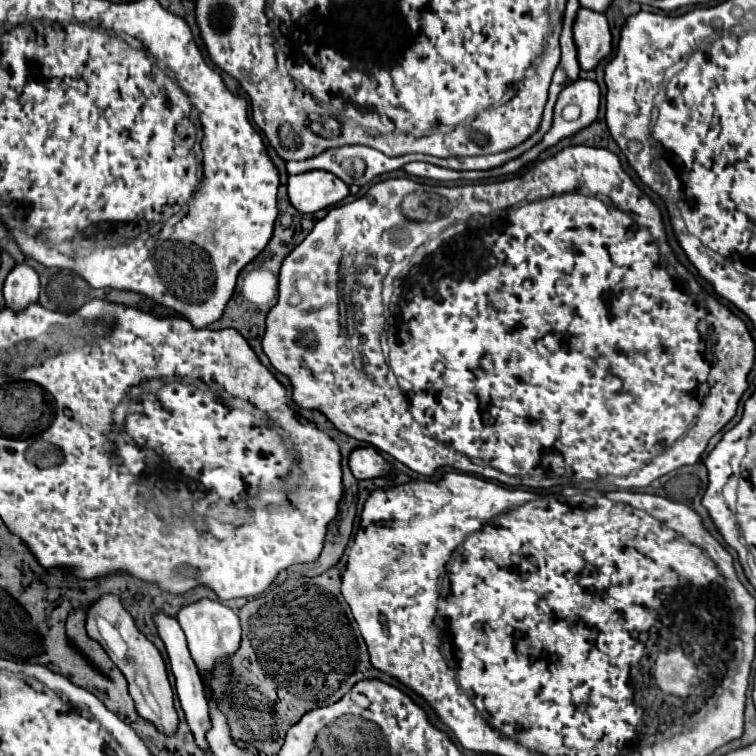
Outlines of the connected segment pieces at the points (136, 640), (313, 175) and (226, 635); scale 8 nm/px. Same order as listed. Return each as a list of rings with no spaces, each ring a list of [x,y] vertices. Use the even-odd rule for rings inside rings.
[[[106,593],[106,595],[102,595],[100,599],[96,599],[94,603],[90,603],[90,607],[88,607],[88,611],[86,611],[86,631],[88,631],[88,637],[90,637],[90,639],[98,641],[98,643],[104,647],[104,651],[110,655],[110,659],[116,663],[116,667],[118,667],[118,669],[124,673],[124,677],[128,679],[130,695],[132,695],[132,699],[134,699],[134,703],[136,703],[138,713],[140,713],[144,719],[152,721],[160,733],[166,733],[166,735],[174,733],[174,729],[178,727],[178,715],[176,715],[174,705],[172,705],[174,693],[172,693],[172,687],[170,687],[170,683],[168,683],[164,659],[162,659],[160,651],[138,631],[138,627],[136,627],[132,615],[126,611],[126,607],[122,605],[122,601],[120,601],[118,595]],[[98,617],[106,619],[106,621],[120,633],[120,637],[122,638],[118,637],[118,639],[114,639],[116,641],[104,641],[102,635],[100,635],[100,631],[98,631],[98,623],[96,623]]]
[[[306,171],[288,177],[288,197],[300,213],[316,213],[336,205],[348,193],[348,185],[326,171]]]
[[[200,599],[196,603],[184,605],[180,607],[180,611],[176,613],[176,619],[182,627],[182,631],[186,633],[188,639],[188,649],[192,653],[192,659],[196,661],[200,673],[208,673],[214,663],[222,663],[226,661],[226,657],[230,657],[230,653],[234,653],[240,645],[240,621],[234,609],[222,605],[216,599]]]

